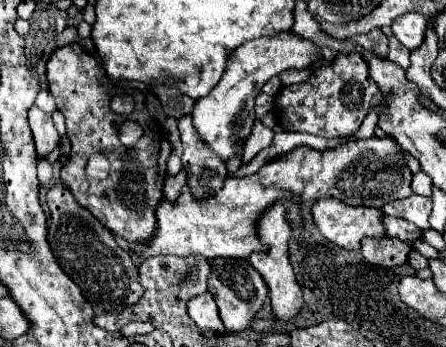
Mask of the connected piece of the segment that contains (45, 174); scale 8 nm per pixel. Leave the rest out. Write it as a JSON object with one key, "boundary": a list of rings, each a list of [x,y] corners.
{"boundary":[[[47,161],[37,163],[37,174],[42,184],[48,184],[53,178],[53,166]]]}

